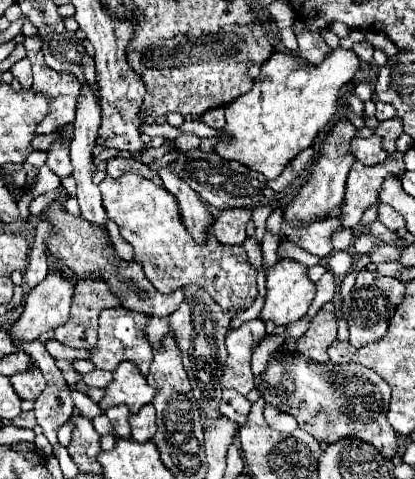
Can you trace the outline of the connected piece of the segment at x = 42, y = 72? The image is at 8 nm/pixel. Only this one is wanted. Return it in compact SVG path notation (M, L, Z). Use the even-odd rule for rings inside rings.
M40 37L24 39L26 57L32 63L34 71L34 89L46 93L50 109L46 119L36 127L36 133L52 133L56 127L74 121L74 109L78 103L80 83L68 73L58 73L44 63L42 41Z

